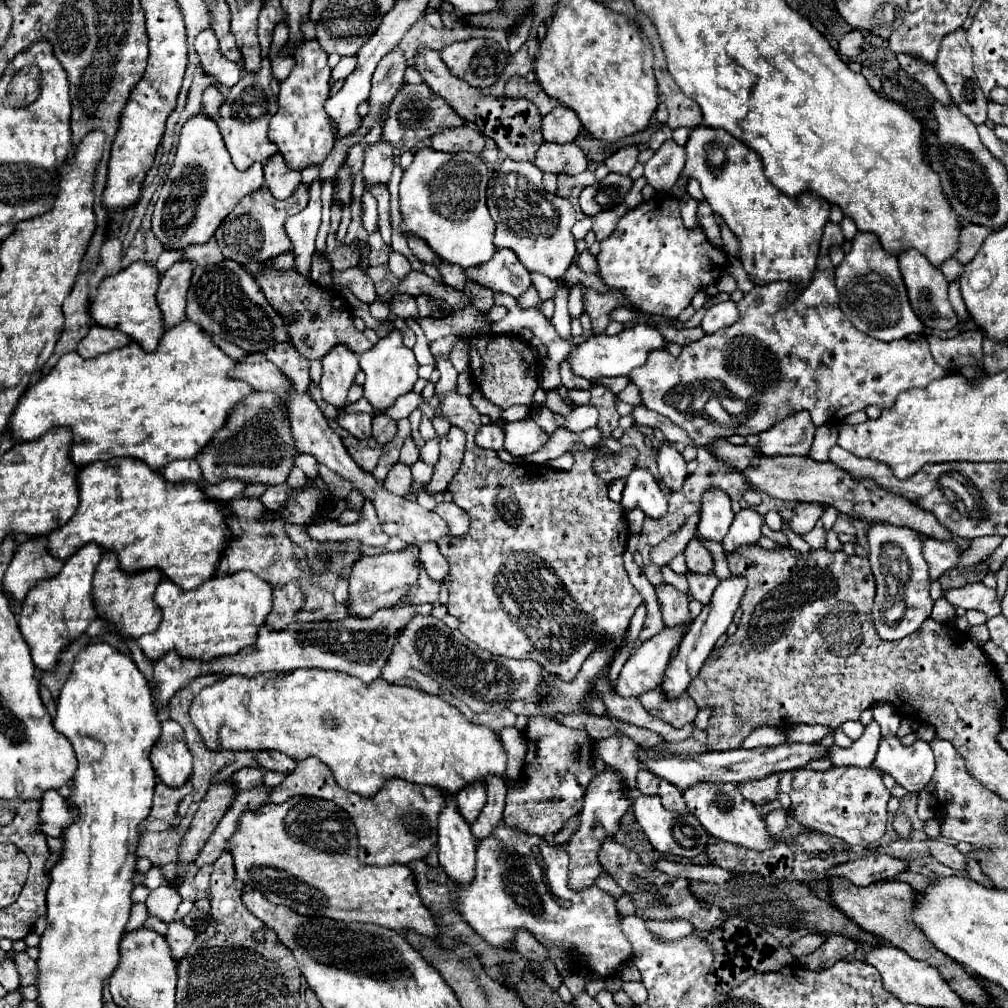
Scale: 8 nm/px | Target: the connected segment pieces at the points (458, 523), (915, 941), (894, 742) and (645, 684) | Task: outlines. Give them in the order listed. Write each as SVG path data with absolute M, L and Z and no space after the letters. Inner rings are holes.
M438 503L436 509L434 509L440 517L444 517L444 521L448 521L448 527L450 527L450 535L464 535L470 527L470 517L468 513L458 507L456 503Z
M836 877L828 881L830 887L830 897L834 901L834 905L846 915L850 917L856 925L860 925L864 931L886 939L890 945L906 951L912 959L918 961L926 961L928 965L936 967L938 973L942 975L944 981L948 981L948 985L952 987L952 991L958 993L960 999L974 1003L978 1007L986 1007L988 1003L988 995L986 991L978 985L978 981L956 961L948 959L942 951L938 951L932 941L928 941L928 937L914 925L912 921L912 907L914 907L914 899L916 893L908 883L902 881L880 881L880 883L872 883L866 887L858 887L854 883L850 883L844 877Z
M876 703L872 705L872 713L874 713L874 721L878 721L878 725L882 727L882 741L880 741L880 749L878 755L872 763L872 767L876 767L878 771L890 773L896 783L900 783L906 791L920 791L928 785L930 781L930 771L934 771L934 755L932 749L926 741L916 741L912 747L902 747L896 731L898 731L898 713L892 709L892 705L888 703Z
M664 627L658 635L640 643L622 667L616 691L622 697L638 697L660 685L670 663L670 653L680 645L684 633L684 627Z

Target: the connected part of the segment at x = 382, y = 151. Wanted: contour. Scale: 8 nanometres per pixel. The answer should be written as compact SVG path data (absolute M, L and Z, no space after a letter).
M378 139L372 145L366 145L366 153L364 153L364 167L362 167L362 175L370 185L374 183L388 183L390 173L392 173L392 145L386 139Z

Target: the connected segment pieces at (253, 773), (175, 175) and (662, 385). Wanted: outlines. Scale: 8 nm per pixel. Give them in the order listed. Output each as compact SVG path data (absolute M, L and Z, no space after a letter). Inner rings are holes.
M244 767L232 775L232 781L238 789L254 789L264 785L264 769L260 767Z
M196 113L180 131L178 151L170 175L164 181L154 207L152 231L164 245L168 245L168 249L184 249L190 243L206 243L218 229L220 221L236 207L236 203L262 185L262 163L254 163L244 171L236 169L222 141L216 119Z
M828 221L826 227L824 227L824 233L822 233L822 239L820 239L820 251L818 251L818 263L816 263L816 269L814 269L814 277L812 277L812 281L810 281L806 287L796 287L796 285L792 285L790 281L772 281L772 283L756 285L756 287L754 287L750 293L746 293L744 299L738 303L738 305L740 305L740 319L738 319L734 325L724 327L724 329L720 329L720 331L716 331L716 333L712 333L712 335L704 335L702 339L684 345L684 347L682 347L682 355L680 355L678 359L672 357L668 351L662 351L662 349L656 351L656 353L652 353L652 357L648 357L648 363L646 363L646 365L632 369L632 373L628 375L630 381L640 389L642 403L644 403L650 411L656 411L656 413L668 417L672 423L676 423L680 429L684 429L696 445L708 445L708 441L710 441L712 437L716 437L716 435L730 437L730 435L736 435L736 433L740 433L740 435L762 433L764 427L772 427L774 423L778 423L778 421L782 421L782 419L786 419L786 417L790 417L790 415L794 415L794 413L798 413L798 411L802 411L802 409L804 409L804 411L810 411L812 421L814 421L816 425L836 425L836 421L842 421L846 415L850 415L850 413L854 413L854 411L862 411L862 409L868 407L868 405L876 405L876 407L880 407L880 409L892 409L894 403L896 403L896 397L898 397L902 391L906 391L906 389L926 389L934 379L944 377L946 371L932 359L930 345L928 345L926 337L920 337L918 341L898 339L898 341L884 343L884 341L878 341L878 339L872 339L872 337L860 333L860 331L844 317L844 313L842 313L842 309L840 309L840 305L838 305L838 289L836 289L836 285L834 285L834 265L830 263L830 247L834 247L834 245L842 247L844 243L846 243L846 239L844 239L844 235L842 235L842 227L840 227L838 223ZM696 381L720 381L722 387L728 391L728 395L732 395L732 397L736 397L736 399L742 399L742 401L746 401L746 403L750 405L750 411L752 411L752 413L750 413L748 421L742 423L742 425L738 425L738 427L722 427L722 425L718 425L716 421L712 421L712 419L708 419L708 417L692 415L692 413L694 413L694 401L696 401Z

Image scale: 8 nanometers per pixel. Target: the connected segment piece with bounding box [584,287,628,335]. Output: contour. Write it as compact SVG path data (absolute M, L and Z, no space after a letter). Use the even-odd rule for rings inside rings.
M606 287L604 293L594 291L594 289L586 289L584 293L584 309L592 319L592 327L596 335L604 335L606 327L612 323L610 313L616 307L626 307L628 297L620 291L620 289L610 289Z

